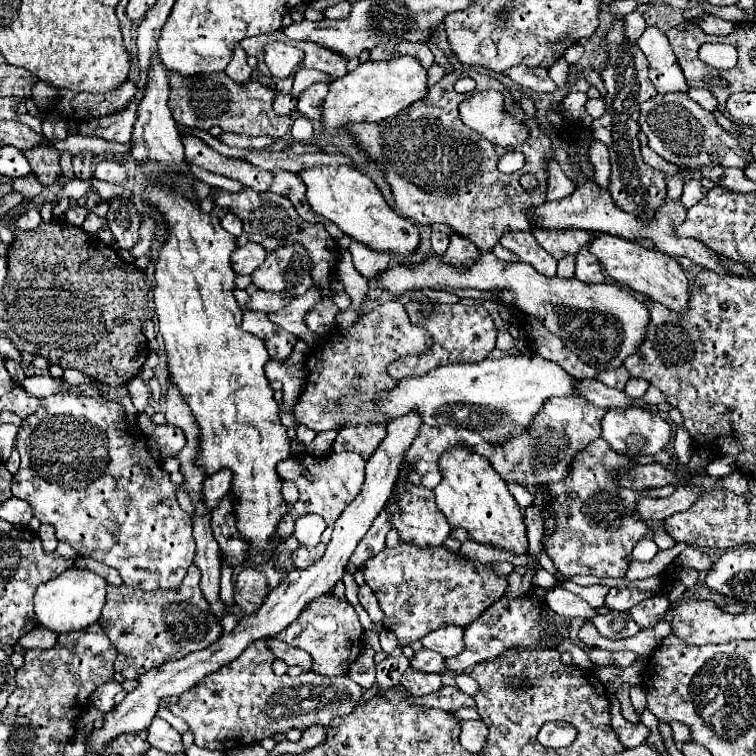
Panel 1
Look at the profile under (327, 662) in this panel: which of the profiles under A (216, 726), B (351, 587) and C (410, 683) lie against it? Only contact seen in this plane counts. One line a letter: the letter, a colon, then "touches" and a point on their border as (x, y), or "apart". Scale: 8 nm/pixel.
A: touches (329, 675)
B: touches (350, 602)
C: apart

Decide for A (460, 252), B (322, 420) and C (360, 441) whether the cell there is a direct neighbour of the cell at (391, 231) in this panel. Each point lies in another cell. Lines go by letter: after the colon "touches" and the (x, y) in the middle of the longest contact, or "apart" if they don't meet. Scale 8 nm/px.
A: apart
B: apart
C: apart

